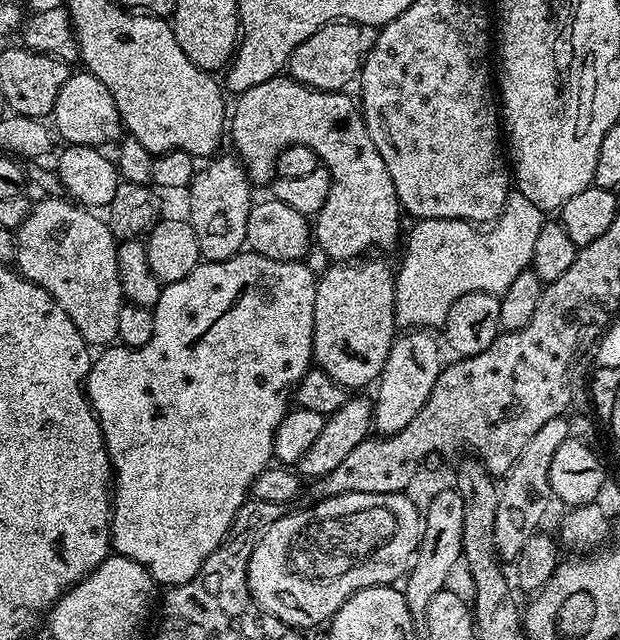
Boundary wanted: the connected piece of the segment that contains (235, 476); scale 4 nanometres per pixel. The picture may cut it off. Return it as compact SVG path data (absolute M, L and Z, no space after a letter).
M252 251L236 253L226 261L205 261L193 268L191 275L168 282L159 295L159 303L153 308L155 331L143 347L129 349L117 343L104 348L92 358L89 375L85 379L85 392L89 406L101 424L105 450L111 470L111 516L109 539L116 556L135 559L153 576L158 586L172 587L187 583L195 577L199 567L219 547L227 535L236 513L253 488L253 480L274 460L273 440L279 423L287 412L285 400L290 400L291 390L310 372L313 361L313 324L315 323L315 291L318 278L301 261L276 261Z

